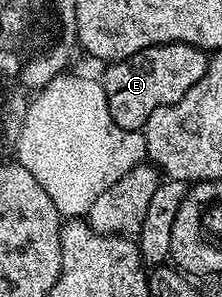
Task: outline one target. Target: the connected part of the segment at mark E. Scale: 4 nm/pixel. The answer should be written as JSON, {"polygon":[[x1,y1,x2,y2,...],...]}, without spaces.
{"polygon":[[172,42,168,46,151,46,121,62,113,62,102,75,106,100,114,124,123,129,143,131,150,112,182,100,186,92,204,73,205,51,199,46]]}

